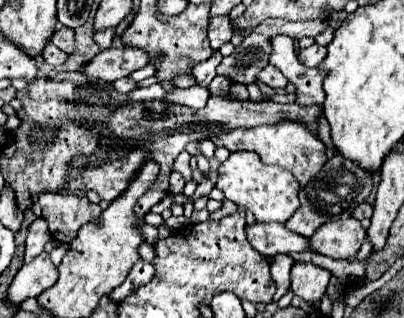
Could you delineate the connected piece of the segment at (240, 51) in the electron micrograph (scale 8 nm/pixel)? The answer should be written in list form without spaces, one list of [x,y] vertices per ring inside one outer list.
[[[266,19],[264,23],[258,25],[258,29],[254,29],[254,31],[242,41],[240,47],[234,49],[232,55],[224,57],[224,59],[218,63],[216,73],[228,77],[232,83],[250,85],[250,83],[256,81],[256,75],[268,65],[268,57],[270,57],[270,39],[272,39],[274,35],[288,35],[288,37],[292,37],[292,39],[316,37],[316,35],[320,35],[326,27],[328,27],[328,21],[326,21],[326,19],[310,19],[310,21],[300,21],[300,23],[286,21],[286,19]]]

